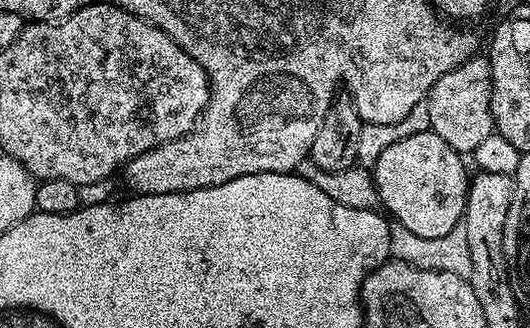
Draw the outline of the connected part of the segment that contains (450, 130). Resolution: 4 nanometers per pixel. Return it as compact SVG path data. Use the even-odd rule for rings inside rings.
M476 53L471 58L457 65L457 69L449 69L445 77L441 77L431 86L431 94L425 100L427 110L427 122L430 130L460 153L473 153L485 137L489 137L495 131L495 122L493 121L493 109L491 108L491 61L486 54Z

